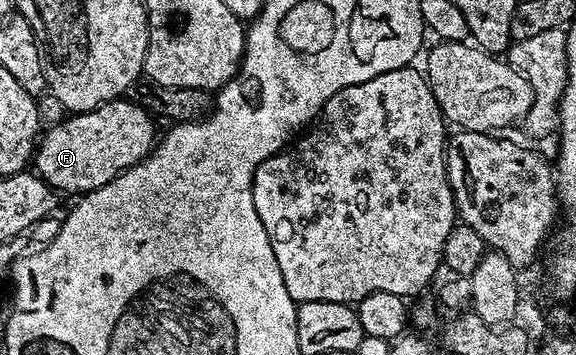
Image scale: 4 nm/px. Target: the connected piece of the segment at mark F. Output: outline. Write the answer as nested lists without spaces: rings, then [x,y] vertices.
[[[129,97],[112,99],[106,106],[96,107],[90,111],[79,111],[70,114],[68,118],[69,120],[65,119],[62,123],[47,128],[46,131],[44,128],[43,138],[36,144],[31,156],[36,175],[58,193],[65,190],[67,194],[73,195],[72,197],[77,197],[92,191],[95,187],[107,185],[117,174],[132,167],[134,163],[140,163],[155,146],[152,127],[152,123],[155,122],[154,116]]]

